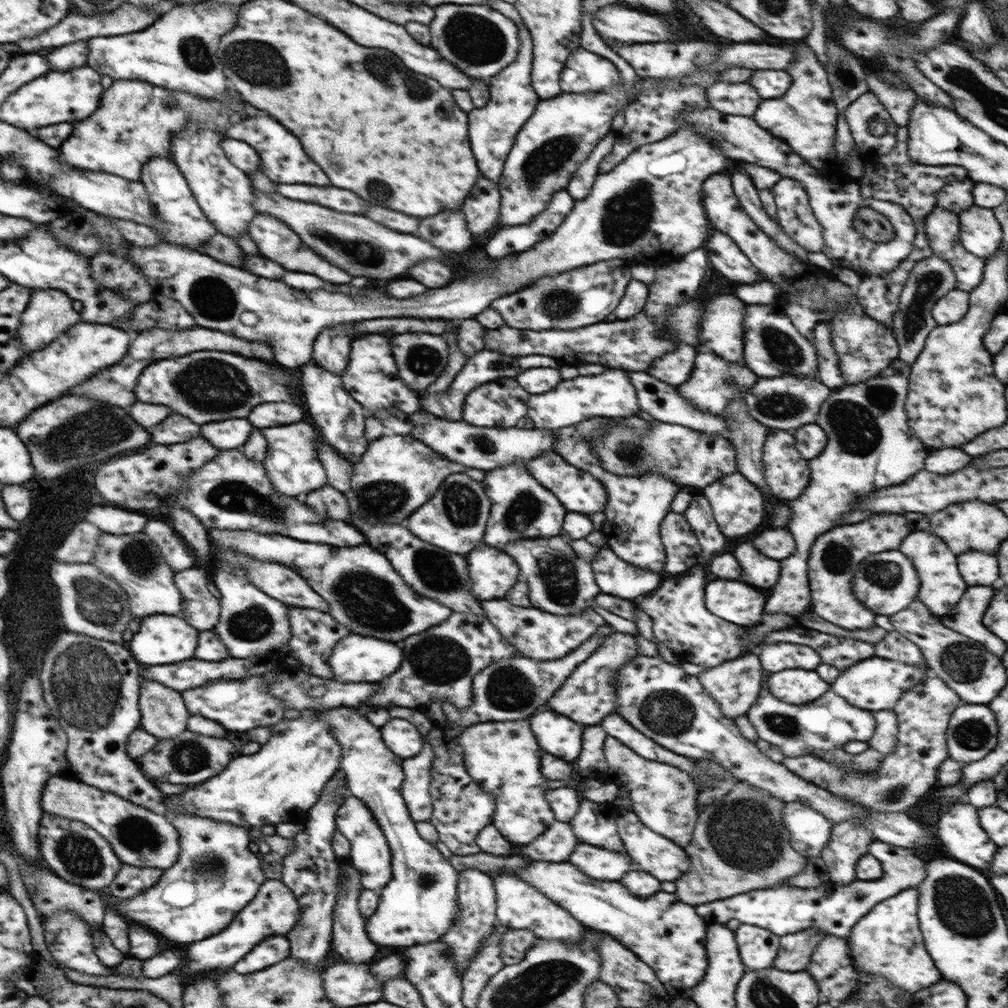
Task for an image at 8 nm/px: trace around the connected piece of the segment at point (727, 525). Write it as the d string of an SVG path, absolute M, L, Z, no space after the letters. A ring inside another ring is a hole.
M732 474L720 478L716 484L708 484L704 488L704 496L708 498L712 510L714 510L714 520L720 526L720 532L726 536L742 536L750 534L764 522L764 498L760 490L748 482L742 474Z

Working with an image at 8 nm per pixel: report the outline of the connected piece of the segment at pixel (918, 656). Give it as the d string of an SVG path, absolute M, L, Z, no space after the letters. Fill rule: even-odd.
M897 631L889 634L874 646L875 656L910 664L910 666L927 666L922 651L912 641L901 636Z

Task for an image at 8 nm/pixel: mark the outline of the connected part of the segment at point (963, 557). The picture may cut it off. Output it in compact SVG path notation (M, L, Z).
M976 550L964 552L958 556L958 568L968 586L999 584L1000 572L997 555L990 556L988 553Z

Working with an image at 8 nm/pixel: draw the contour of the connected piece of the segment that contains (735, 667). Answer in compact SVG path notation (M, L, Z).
M746 654L736 660L728 660L728 662L701 672L696 677L702 683L702 687L712 695L712 699L720 705L722 713L732 720L736 720L738 715L747 713L762 690L762 668L760 668L758 656L754 656L754 654Z

